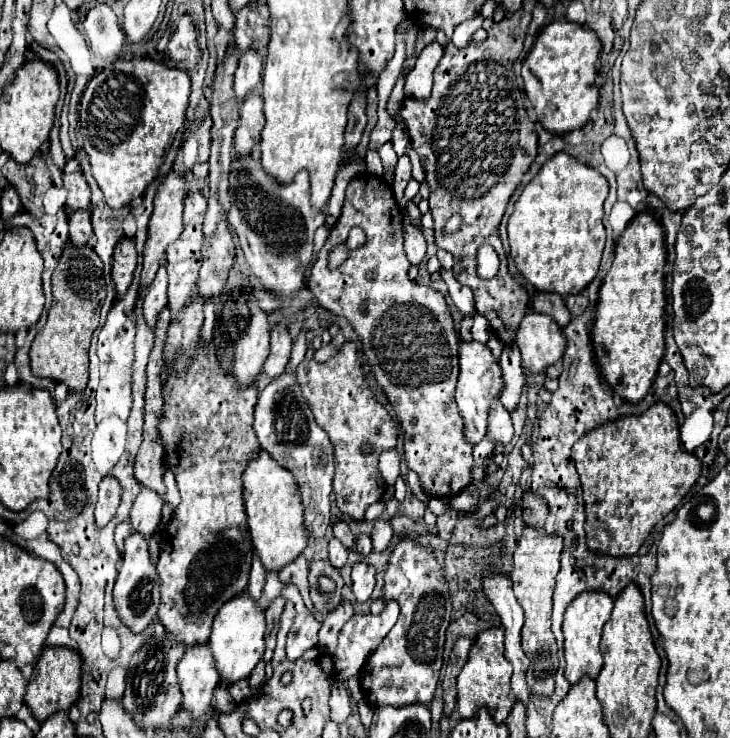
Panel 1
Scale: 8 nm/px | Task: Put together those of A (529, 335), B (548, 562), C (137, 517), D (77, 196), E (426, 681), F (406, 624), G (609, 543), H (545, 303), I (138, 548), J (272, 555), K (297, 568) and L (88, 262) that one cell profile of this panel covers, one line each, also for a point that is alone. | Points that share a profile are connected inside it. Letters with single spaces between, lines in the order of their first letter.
A
B
C
D
E F
G
H
I
J
K
L

